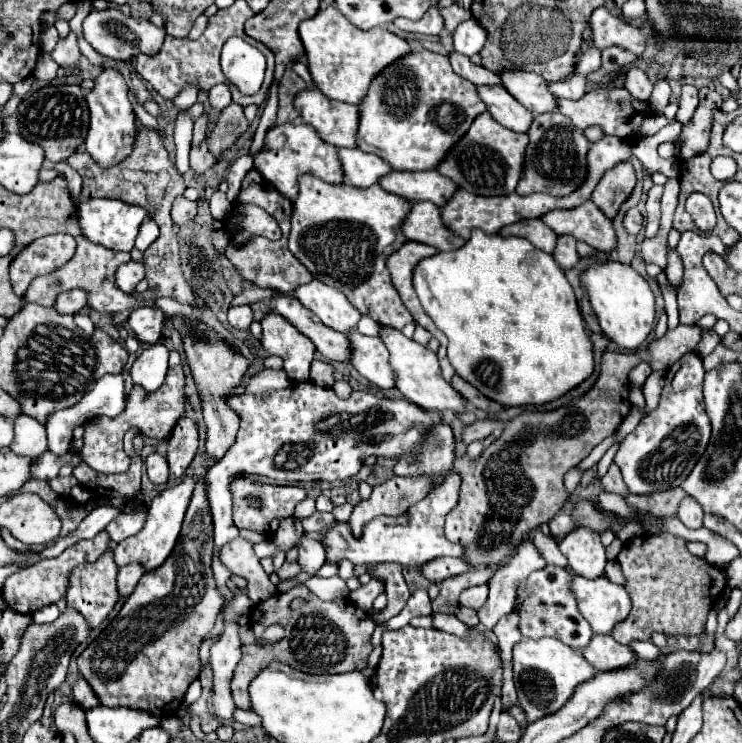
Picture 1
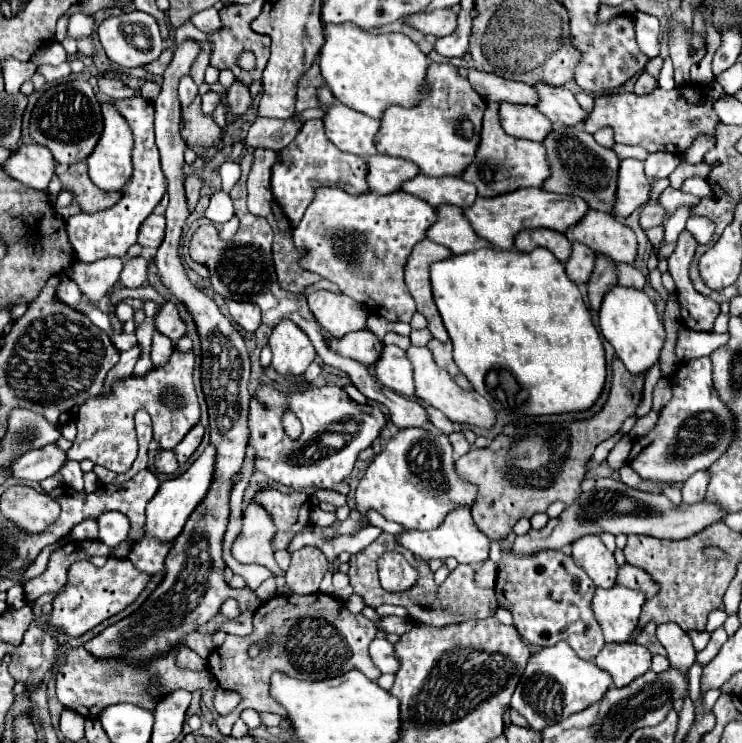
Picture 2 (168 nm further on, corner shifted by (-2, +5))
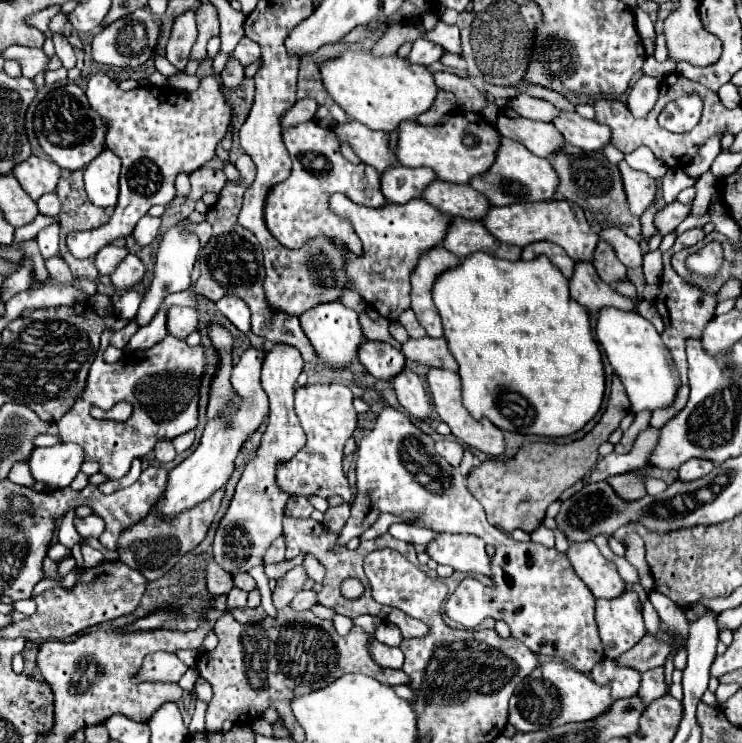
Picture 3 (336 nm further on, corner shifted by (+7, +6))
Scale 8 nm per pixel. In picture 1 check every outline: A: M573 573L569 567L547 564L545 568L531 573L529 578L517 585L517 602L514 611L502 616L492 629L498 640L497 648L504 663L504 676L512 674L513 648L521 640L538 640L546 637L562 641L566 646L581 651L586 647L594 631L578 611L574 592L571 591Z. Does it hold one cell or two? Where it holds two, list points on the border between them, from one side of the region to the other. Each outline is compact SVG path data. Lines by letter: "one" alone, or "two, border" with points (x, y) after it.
A: two, border (512, 611), (518, 616), (517, 628), (523, 638)

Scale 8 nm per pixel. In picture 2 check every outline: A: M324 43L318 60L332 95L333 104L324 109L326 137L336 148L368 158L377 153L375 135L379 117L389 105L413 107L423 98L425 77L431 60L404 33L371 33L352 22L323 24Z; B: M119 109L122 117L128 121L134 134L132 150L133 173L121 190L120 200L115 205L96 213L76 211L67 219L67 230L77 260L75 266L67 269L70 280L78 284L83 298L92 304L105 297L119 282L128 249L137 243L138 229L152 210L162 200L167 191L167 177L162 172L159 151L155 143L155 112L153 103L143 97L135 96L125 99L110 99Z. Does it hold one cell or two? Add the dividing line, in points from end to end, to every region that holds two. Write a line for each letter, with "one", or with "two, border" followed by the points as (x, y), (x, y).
A: two, border (335, 101), (338, 100), (378, 120)
B: two, border (124, 259), (118, 256), (108, 256), (92, 262), (77, 260)

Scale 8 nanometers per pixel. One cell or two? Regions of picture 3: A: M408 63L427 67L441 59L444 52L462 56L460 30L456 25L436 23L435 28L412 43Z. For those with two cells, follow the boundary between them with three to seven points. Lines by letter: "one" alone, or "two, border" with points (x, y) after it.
A: two, border (422, 36), (436, 43), (444, 51)

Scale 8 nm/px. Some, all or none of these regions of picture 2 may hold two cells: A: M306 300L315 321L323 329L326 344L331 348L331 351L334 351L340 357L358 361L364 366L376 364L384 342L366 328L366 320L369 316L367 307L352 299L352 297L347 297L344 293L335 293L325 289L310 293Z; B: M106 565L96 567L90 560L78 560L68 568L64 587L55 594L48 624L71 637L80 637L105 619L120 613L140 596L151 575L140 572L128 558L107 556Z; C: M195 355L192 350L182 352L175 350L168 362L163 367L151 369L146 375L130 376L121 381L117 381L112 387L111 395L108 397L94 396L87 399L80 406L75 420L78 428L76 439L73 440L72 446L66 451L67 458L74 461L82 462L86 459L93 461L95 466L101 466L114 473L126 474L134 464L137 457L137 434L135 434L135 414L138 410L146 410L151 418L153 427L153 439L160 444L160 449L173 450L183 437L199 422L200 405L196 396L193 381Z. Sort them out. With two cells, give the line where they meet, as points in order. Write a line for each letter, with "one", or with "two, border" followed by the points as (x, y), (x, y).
A: two, border (365, 328), (350, 331), (338, 337), (326, 331), (323, 332)
B: one
C: one

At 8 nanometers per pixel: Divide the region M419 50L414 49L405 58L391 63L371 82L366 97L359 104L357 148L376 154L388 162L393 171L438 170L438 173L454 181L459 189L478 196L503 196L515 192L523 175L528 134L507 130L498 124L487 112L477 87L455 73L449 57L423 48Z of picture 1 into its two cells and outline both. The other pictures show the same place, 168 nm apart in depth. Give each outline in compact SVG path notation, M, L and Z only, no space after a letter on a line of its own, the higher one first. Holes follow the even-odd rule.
M414 49L405 58L391 63L374 81L359 104L359 127L357 148L363 152L376 154L390 164L393 171L425 172L437 170L439 163L449 154L451 147L466 135L471 123L483 112L486 105L480 99L477 87L472 82L458 76L446 56L425 49Z
M483 112L471 123L466 135L451 147L437 170L454 181L459 189L470 191L471 194L488 197L510 194L516 191L522 179L528 144L527 133L507 130L494 120L490 112Z

